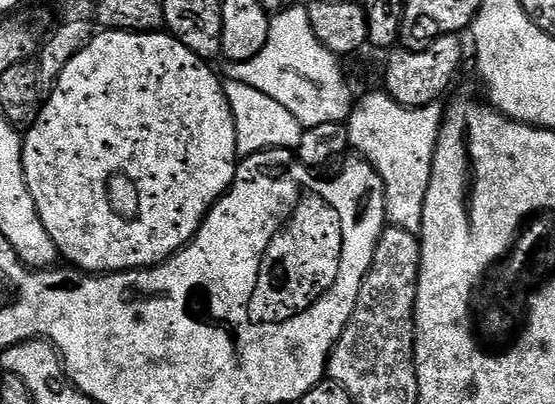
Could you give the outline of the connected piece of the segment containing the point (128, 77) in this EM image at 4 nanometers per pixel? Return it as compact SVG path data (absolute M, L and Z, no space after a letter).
M123 31L98 32L63 67L59 79L52 85L53 93L44 98L41 114L37 116L32 127L24 134L21 147L23 171L27 179L27 187L31 191L31 199L35 199L35 207L39 211L39 219L43 219L43 227L47 227L47 235L55 239L55 247L62 258L65 257L70 266L76 267L90 275L106 273L124 273L127 269L149 269L165 261L173 253L177 253L199 231L205 222L209 210L224 197L233 186L237 177L239 158L237 140L235 139L235 119L231 115L231 107L227 103L225 86L222 78L213 74L208 60L196 57L183 43L179 43L167 31L156 33L124 33Z

